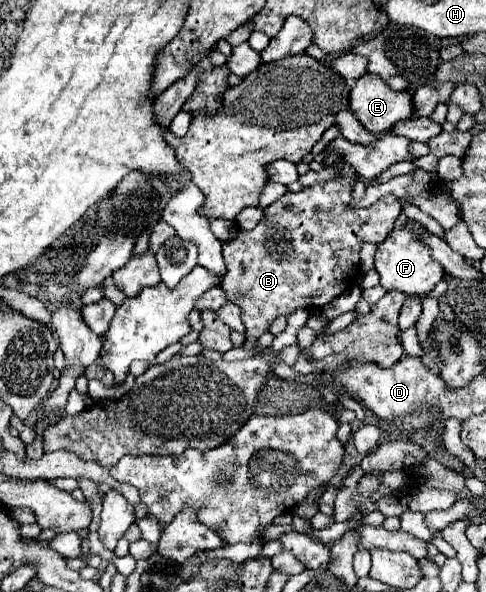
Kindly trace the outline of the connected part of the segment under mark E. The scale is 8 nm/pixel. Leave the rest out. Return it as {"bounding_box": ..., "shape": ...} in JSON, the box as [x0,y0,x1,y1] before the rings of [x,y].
{"bounding_box":[349,74,413,134],"shape":[[[363,74],[355,80],[349,96],[349,108],[373,134],[387,132],[395,122],[413,118],[411,94],[397,94],[373,74]]]}

